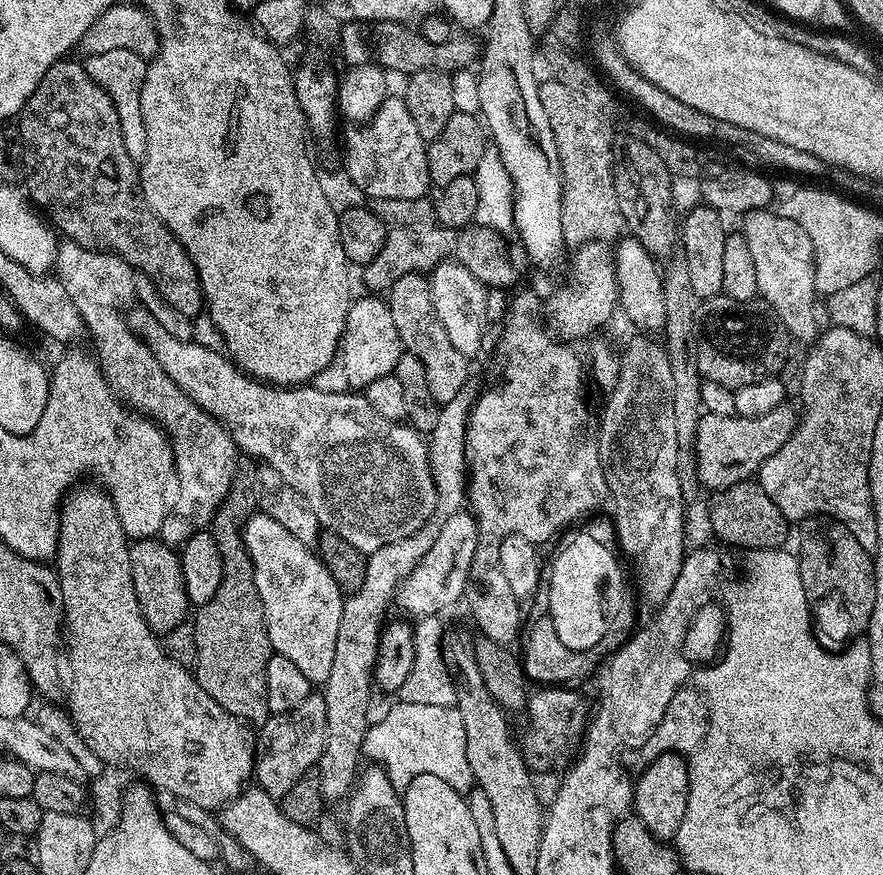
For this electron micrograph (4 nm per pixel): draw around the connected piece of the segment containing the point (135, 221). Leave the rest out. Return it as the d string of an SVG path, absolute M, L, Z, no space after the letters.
M72 59L58 60L54 66L50 66L50 70L46 70L46 74L42 74L42 82L38 82L34 94L30 94L18 117L20 137L24 143L27 195L33 205L51 221L57 233L65 232L63 235L67 239L83 248L107 250L114 256L120 256L139 275L148 276L160 297L170 302L178 314L196 318L204 308L196 267L178 238L144 201L140 170L137 161L132 161L128 153L129 141L122 138L118 110L110 94L106 94L106 90L102 90L102 86L98 86L90 74L86 74L79 59Z

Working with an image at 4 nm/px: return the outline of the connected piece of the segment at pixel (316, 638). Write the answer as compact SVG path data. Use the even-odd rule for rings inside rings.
M254 514L244 524L244 545L254 566L254 586L264 607L264 621L273 653L282 658L290 658L313 686L323 686L330 678L330 666L334 662L334 642L338 642L338 622L342 619L342 606L346 599L338 582L326 570L319 555L309 545L298 542L286 526L274 522L274 518Z

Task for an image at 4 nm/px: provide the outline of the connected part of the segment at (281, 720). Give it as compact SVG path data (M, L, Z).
M312 693L292 711L271 713L258 732L258 753L254 778L257 785L279 800L298 778L315 767L325 749L326 706L323 695Z

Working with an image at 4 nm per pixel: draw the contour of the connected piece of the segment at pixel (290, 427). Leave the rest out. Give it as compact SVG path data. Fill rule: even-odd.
M136 306L133 312L129 311L127 318L133 332L143 340L146 347L158 358L158 364L162 366L162 370L166 370L166 374L170 374L170 378L174 378L177 386L194 402L198 402L198 406L202 406L202 410L210 413L215 420L220 421L231 432L237 449L245 457L256 462L269 464L274 470L278 470L278 474L282 474L282 478L286 478L286 482L290 482L290 486L294 486L294 490L298 490L298 494L302 494L302 498L310 506L310 510L314 510L320 525L329 532L342 534L342 538L346 538L346 542L350 542L350 546L354 546L358 551L365 554L373 552L390 542L398 542L402 538L413 536L418 529L424 527L429 520L435 517L436 487L428 461L427 439L407 422L382 418L382 414L378 414L378 410L374 410L374 406L370 406L367 395L356 390L327 392L315 386L273 386L266 384L253 379L248 373L236 367L223 351L220 351L221 353L215 352L214 349L207 348L204 344L196 344L195 339L179 340L174 338L174 334L169 334L163 326L158 326L158 318L154 318L154 314L150 314L142 306Z

